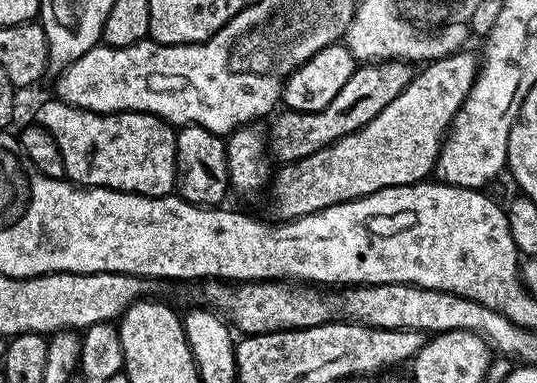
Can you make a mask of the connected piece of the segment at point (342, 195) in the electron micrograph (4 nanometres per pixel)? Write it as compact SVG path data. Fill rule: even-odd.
M452 53L437 57L436 60L427 62L423 66L424 69L415 74L412 82L404 88L404 92L398 95L398 99L394 99L394 103L386 103L386 107L382 107L382 111L378 111L378 115L374 115L374 119L370 119L370 123L366 123L358 131L354 131L350 135L346 135L342 139L338 139L332 145L328 145L322 151L314 151L314 155L306 155L300 161L294 161L285 164L283 167L277 168L274 173L274 180L271 182L272 189L272 205L280 212L278 215L280 221L293 221L296 217L305 217L311 213L322 211L326 207L334 207L343 201L353 201L359 197L365 197L371 193L382 191L386 187L394 187L395 185L414 185L425 180L427 173L431 174L436 167L436 160L440 154L440 146L443 145L445 137L448 136L448 130L452 128L452 121L458 115L458 111L462 107L462 103L466 99L466 95L472 90L472 84L476 81L478 72L478 57L472 53Z

